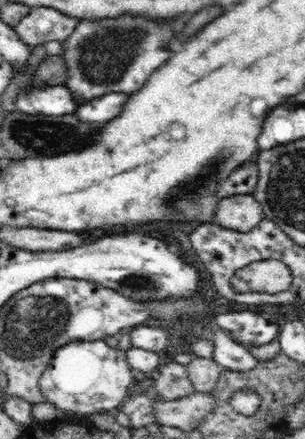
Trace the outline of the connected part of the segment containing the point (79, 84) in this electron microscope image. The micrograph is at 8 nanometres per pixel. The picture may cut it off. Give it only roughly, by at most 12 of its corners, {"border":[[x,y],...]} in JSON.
{"border":[[130,16],[80,22],[64,50],[78,102],[138,90],[172,36]]}

